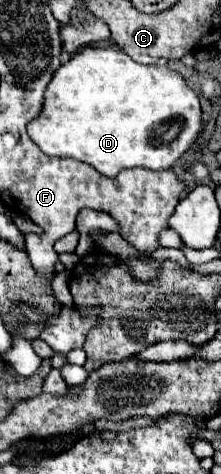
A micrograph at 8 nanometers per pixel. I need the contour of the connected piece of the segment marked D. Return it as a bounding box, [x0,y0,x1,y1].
[27,47,201,177]

